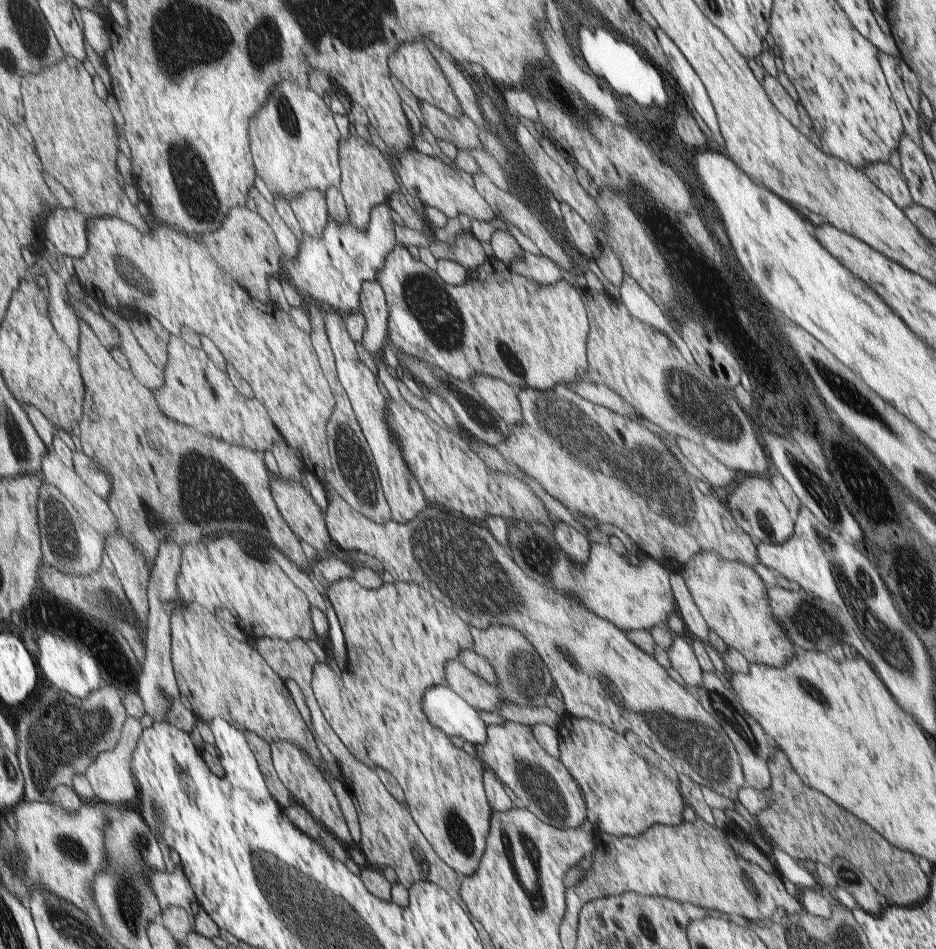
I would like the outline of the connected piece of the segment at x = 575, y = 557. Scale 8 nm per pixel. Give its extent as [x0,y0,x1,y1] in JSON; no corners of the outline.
[554,522,592,566]

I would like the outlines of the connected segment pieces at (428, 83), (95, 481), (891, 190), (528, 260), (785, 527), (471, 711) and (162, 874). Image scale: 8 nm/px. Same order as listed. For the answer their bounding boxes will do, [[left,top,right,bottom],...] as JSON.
[[390,40,463,118],[74,446,114,500],[863,161,915,208],[512,251,562,286],[725,476,794,544],[422,684,488,745],[148,864,199,911]]

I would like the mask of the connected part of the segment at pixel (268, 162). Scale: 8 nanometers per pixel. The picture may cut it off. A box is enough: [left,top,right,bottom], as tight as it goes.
[252,80,342,202]

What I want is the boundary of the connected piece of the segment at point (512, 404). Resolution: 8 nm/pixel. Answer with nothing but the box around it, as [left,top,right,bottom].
[471,374,523,425]

